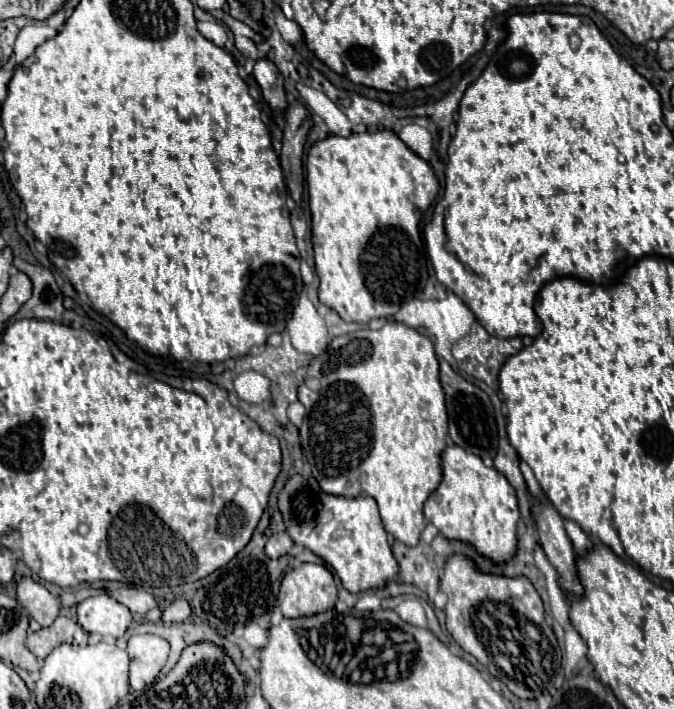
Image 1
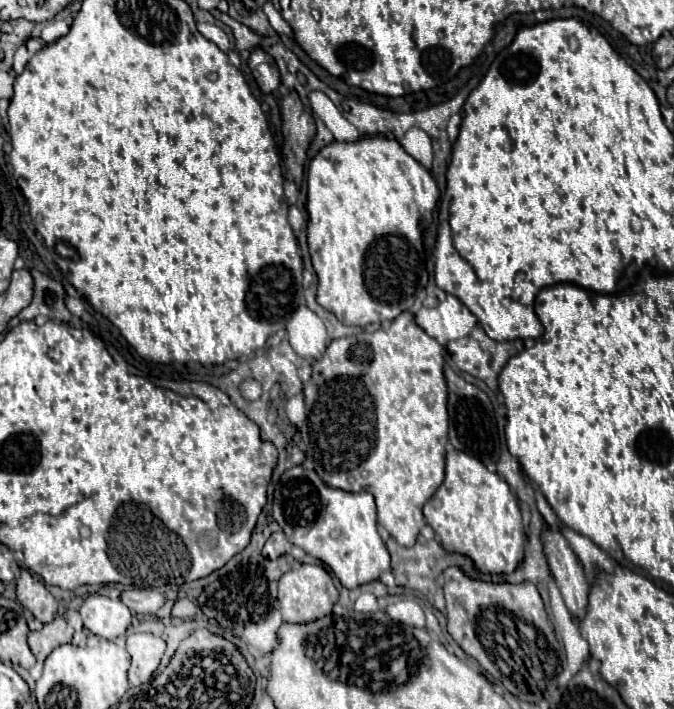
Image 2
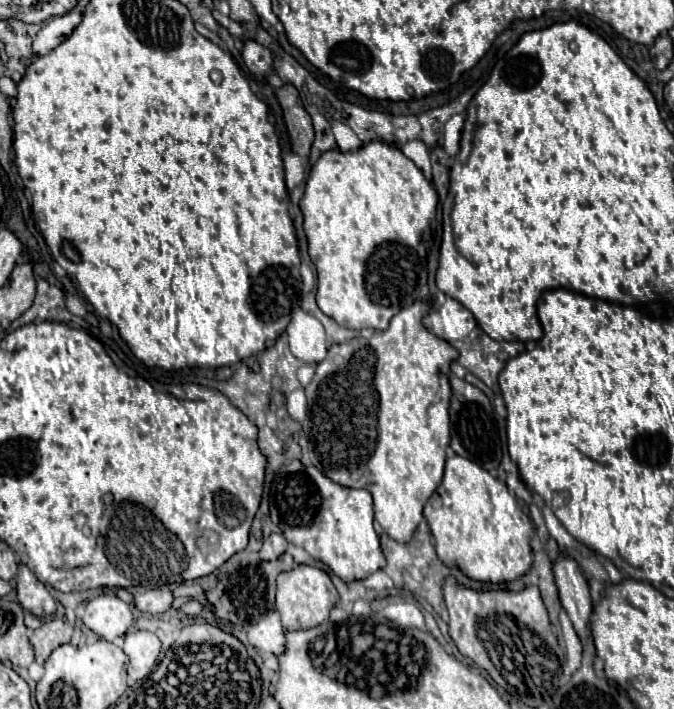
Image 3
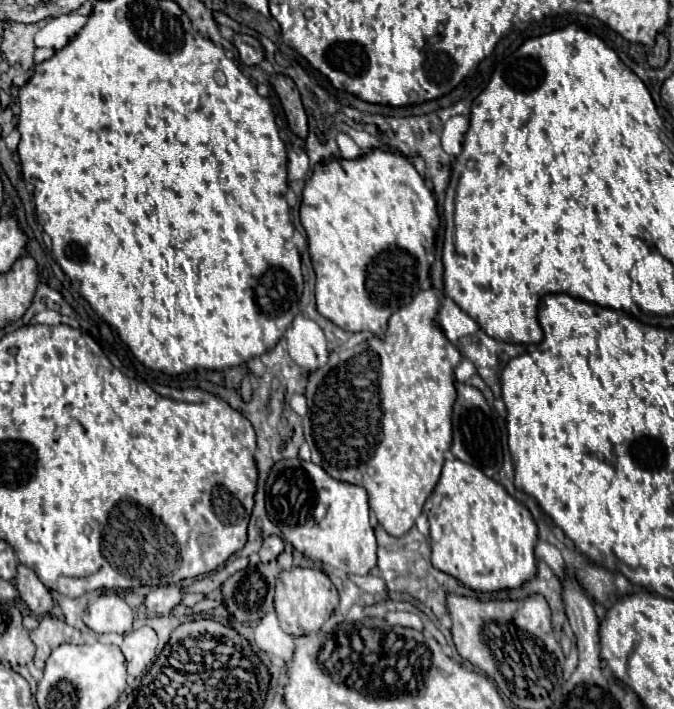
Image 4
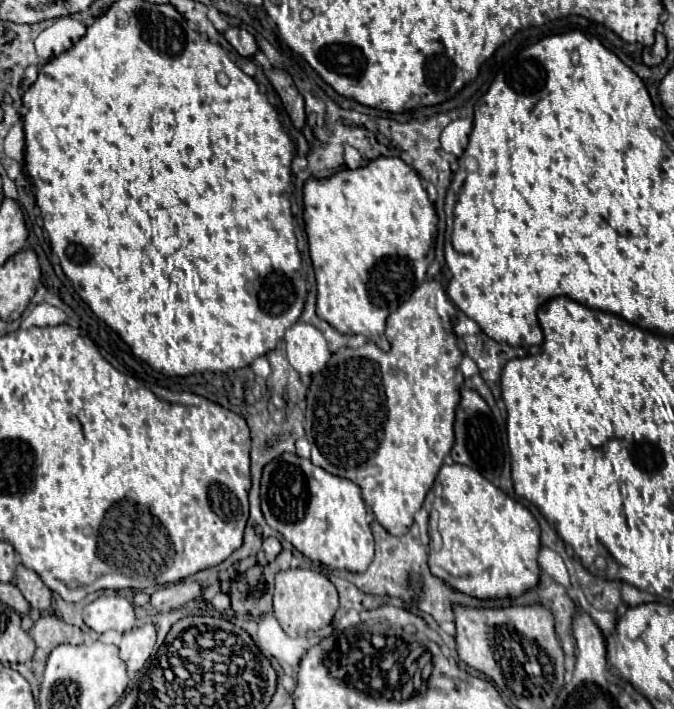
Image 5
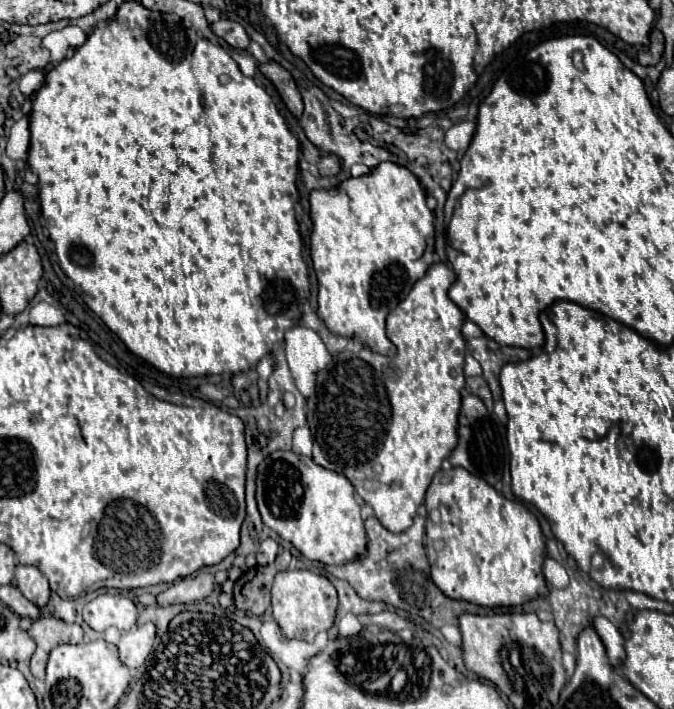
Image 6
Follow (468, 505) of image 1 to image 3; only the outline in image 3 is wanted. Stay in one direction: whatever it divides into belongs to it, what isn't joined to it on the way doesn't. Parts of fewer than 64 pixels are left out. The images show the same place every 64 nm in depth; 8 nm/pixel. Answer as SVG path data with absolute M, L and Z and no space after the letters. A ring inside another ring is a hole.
M462 456L446 460L442 484L424 506L424 518L436 540L438 560L458 568L470 580L504 584L524 576L532 566L532 520L524 514L506 484Z

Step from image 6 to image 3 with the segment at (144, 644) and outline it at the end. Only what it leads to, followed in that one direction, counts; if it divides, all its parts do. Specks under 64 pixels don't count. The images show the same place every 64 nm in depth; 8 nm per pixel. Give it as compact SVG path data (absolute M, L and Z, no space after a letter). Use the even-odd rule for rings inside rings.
M136 630L124 636L124 652L130 658L128 676L132 680L146 680L158 664L160 640L154 632Z

